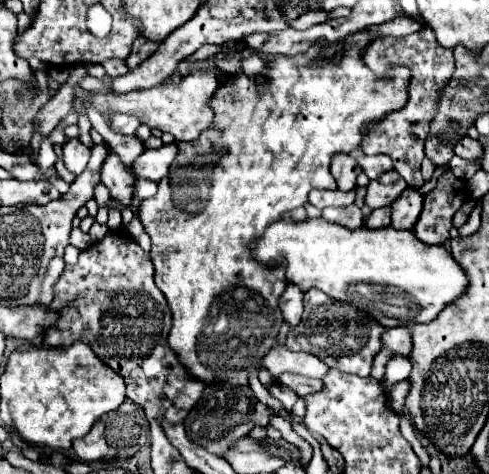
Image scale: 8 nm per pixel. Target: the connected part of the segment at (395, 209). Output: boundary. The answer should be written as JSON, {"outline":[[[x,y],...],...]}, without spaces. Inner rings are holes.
{"outline":[[[413,188],[403,190],[403,194],[391,204],[391,226],[411,230],[421,214],[421,206],[423,196],[417,190]]]}

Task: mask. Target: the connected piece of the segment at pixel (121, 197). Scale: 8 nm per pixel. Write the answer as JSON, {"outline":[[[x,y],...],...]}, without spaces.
{"outline":[[[107,144],[107,160],[103,162],[101,168],[101,182],[109,188],[111,198],[115,198],[121,206],[131,204],[135,174],[127,164],[121,162],[119,154],[115,154],[109,144]]]}

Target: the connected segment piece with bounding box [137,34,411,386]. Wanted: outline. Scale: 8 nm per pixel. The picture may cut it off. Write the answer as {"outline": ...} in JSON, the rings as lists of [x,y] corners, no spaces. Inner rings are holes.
{"outline":[[[351,34],[347,38],[343,38],[341,42],[335,42],[331,44],[327,50],[323,48],[323,44],[315,44],[309,52],[305,54],[297,54],[297,56],[277,56],[273,60],[273,64],[269,64],[263,72],[265,78],[269,78],[269,88],[265,92],[259,92],[259,88],[255,88],[255,82],[249,80],[245,74],[235,74],[235,84],[221,84],[211,100],[211,106],[215,110],[215,124],[209,128],[209,132],[201,138],[209,138],[209,140],[199,140],[199,142],[189,142],[187,148],[195,148],[193,144],[197,144],[197,148],[209,148],[211,146],[211,156],[209,158],[195,158],[195,160],[205,160],[205,164],[197,166],[195,160],[193,164],[189,166],[183,166],[183,168],[171,168],[169,174],[159,180],[159,190],[153,198],[147,198],[139,204],[137,212],[139,212],[139,220],[145,228],[145,232],[149,234],[151,238],[151,258],[153,258],[153,264],[155,264],[155,284],[157,288],[165,294],[167,298],[167,304],[171,308],[171,314],[173,314],[173,326],[171,326],[171,332],[169,332],[169,346],[171,350],[177,354],[179,362],[187,368],[189,374],[193,374],[197,380],[205,382],[205,384],[211,384],[211,382],[217,382],[217,378],[223,378],[223,382],[231,382],[233,386],[249,386],[249,372],[251,370],[259,370],[261,362],[263,362],[263,356],[273,348],[275,344],[275,334],[283,322],[283,316],[279,312],[279,300],[285,292],[285,286],[287,286],[287,280],[285,280],[285,270],[283,270],[283,264],[279,266],[263,266],[259,260],[255,260],[255,256],[251,254],[251,244],[257,242],[265,228],[277,220],[283,218],[285,212],[289,210],[295,210],[299,206],[305,206],[307,204],[307,194],[315,188],[320,189],[337,189],[335,184],[335,178],[331,176],[329,172],[329,162],[331,162],[331,156],[337,154],[337,152],[351,152],[355,150],[359,144],[361,144],[361,132],[363,132],[363,126],[371,120],[377,120],[393,110],[399,110],[403,108],[403,104],[407,102],[407,82],[411,78],[411,72],[407,68],[393,68],[389,70],[381,80],[363,64],[361,60],[361,50],[371,42],[373,38],[369,38],[367,34]],[[345,46],[345,56],[341,60],[339,66],[335,64],[329,64],[329,66],[323,66],[323,68],[315,68],[311,66],[311,62],[315,58],[319,58],[321,54],[323,56],[331,56],[333,52],[341,50]]]}

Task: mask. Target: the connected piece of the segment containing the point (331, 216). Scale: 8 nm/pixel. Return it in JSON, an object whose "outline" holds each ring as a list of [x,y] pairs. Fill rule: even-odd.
{"outline":[[[325,208],[323,218],[331,224],[339,224],[349,230],[363,226],[363,212],[359,208]]]}

